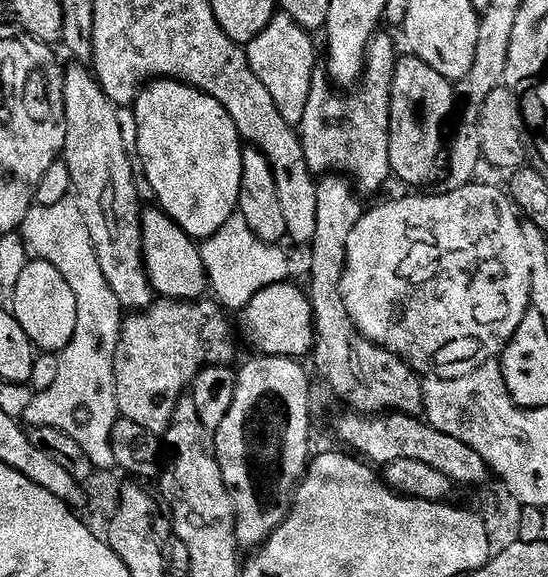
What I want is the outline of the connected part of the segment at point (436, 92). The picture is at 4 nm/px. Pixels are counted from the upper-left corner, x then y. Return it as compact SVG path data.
M405 53L397 60L395 77L391 85L391 169L396 178L410 183L417 189L433 175L437 162L443 159L443 144L447 137L437 137L447 133L449 114L455 111L455 87L444 79L431 65L427 65L416 55Z

